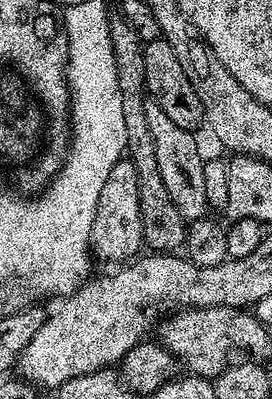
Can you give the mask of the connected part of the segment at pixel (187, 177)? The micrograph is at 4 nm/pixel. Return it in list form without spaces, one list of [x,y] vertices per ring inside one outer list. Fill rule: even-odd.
[[[150,99],[145,103],[145,120],[149,123],[149,131],[153,135],[153,148],[157,150],[157,168],[161,170],[161,179],[165,187],[169,187],[169,196],[177,203],[177,211],[181,211],[187,223],[206,218],[209,213],[205,197],[203,164],[205,155],[195,142],[196,134],[185,127],[177,127]]]

